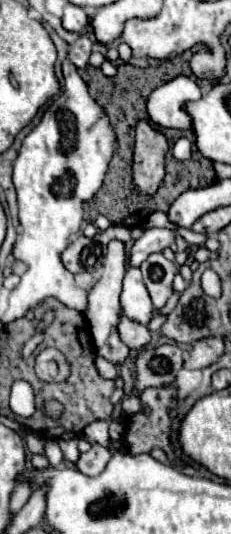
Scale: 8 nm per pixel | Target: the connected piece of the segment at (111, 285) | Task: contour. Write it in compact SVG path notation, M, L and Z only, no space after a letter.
M112 241L108 245L108 257L104 261L102 277L92 287L90 297L88 297L88 309L86 309L86 319L88 319L94 351L96 351L98 357L102 357L102 359L106 359L106 361L110 361L114 365L122 365L126 361L126 357L130 355L130 349L126 347L126 343L118 335L118 323L120 323L120 301L118 301L118 297L120 297L120 289L122 289L124 271L126 271L124 243Z

